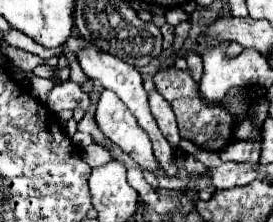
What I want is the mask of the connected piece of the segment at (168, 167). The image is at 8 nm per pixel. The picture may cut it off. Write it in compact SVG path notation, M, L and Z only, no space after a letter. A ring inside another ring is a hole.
M97 47L79 49L79 51L77 51L77 59L79 59L79 65L81 65L83 73L85 73L89 79L99 81L105 89L113 91L113 93L127 105L127 109L137 117L139 125L145 129L145 133L149 135L149 139L151 139L151 143L153 143L153 151L155 151L155 157L157 157L161 169L163 169L169 177L175 177L175 175L179 173L179 167L177 167L177 163L175 163L175 153L173 153L169 141L165 141L165 137L161 135L161 131L159 131L159 127L157 127L157 121L155 121L153 115L151 115L151 109L149 109L149 95L147 95L147 91L143 89L143 79L141 79L141 75L139 75L139 71L137 71L133 65L127 65L125 61L119 61L119 59L113 57L113 55L109 55L109 53L105 53L105 51L99 51Z

